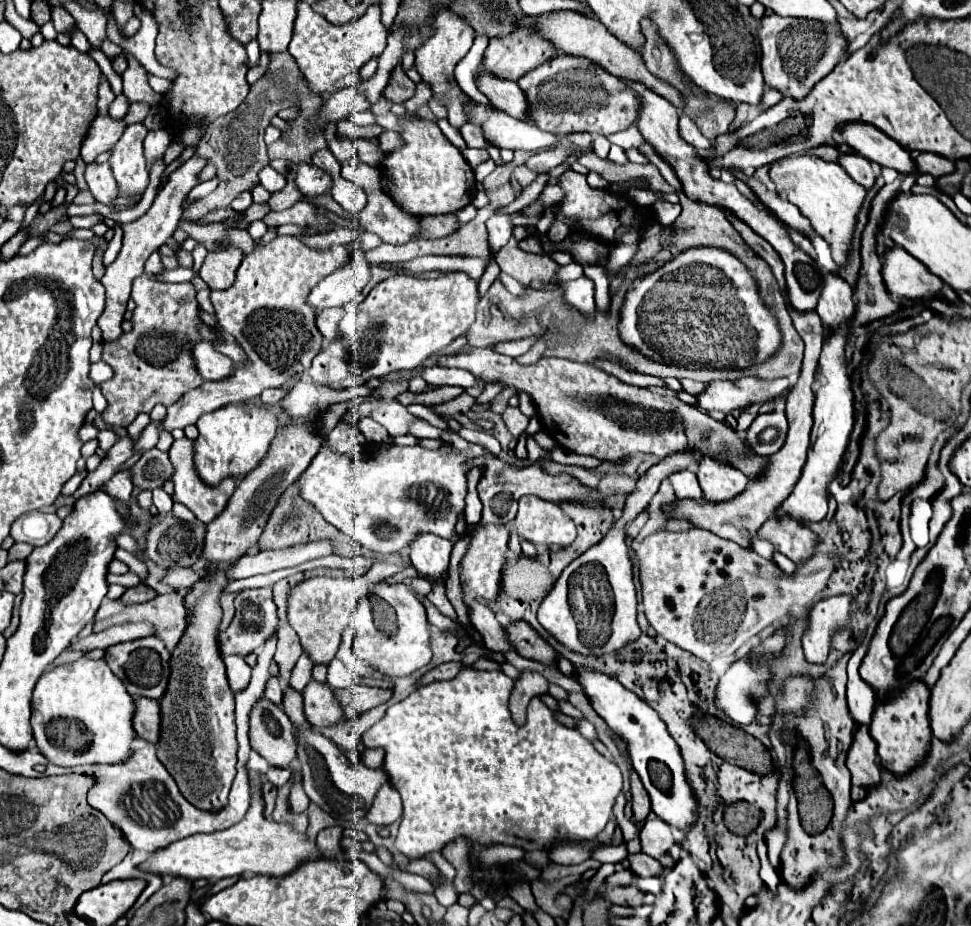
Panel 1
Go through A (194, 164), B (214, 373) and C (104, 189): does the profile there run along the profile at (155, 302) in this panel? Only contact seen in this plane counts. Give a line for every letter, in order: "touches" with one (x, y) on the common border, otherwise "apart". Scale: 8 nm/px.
A: touches (132, 283)
B: touches (194, 361)
C: apart

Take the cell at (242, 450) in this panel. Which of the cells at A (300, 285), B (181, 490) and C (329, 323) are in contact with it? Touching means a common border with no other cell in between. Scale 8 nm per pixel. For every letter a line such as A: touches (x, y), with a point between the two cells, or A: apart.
A: touches (222, 407)
B: touches (198, 474)
C: apart

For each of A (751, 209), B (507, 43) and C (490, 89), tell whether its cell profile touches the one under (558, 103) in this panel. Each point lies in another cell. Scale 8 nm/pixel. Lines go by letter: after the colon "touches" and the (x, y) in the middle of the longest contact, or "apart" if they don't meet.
A: touches (635, 96)
B: touches (538, 66)
C: touches (526, 99)

